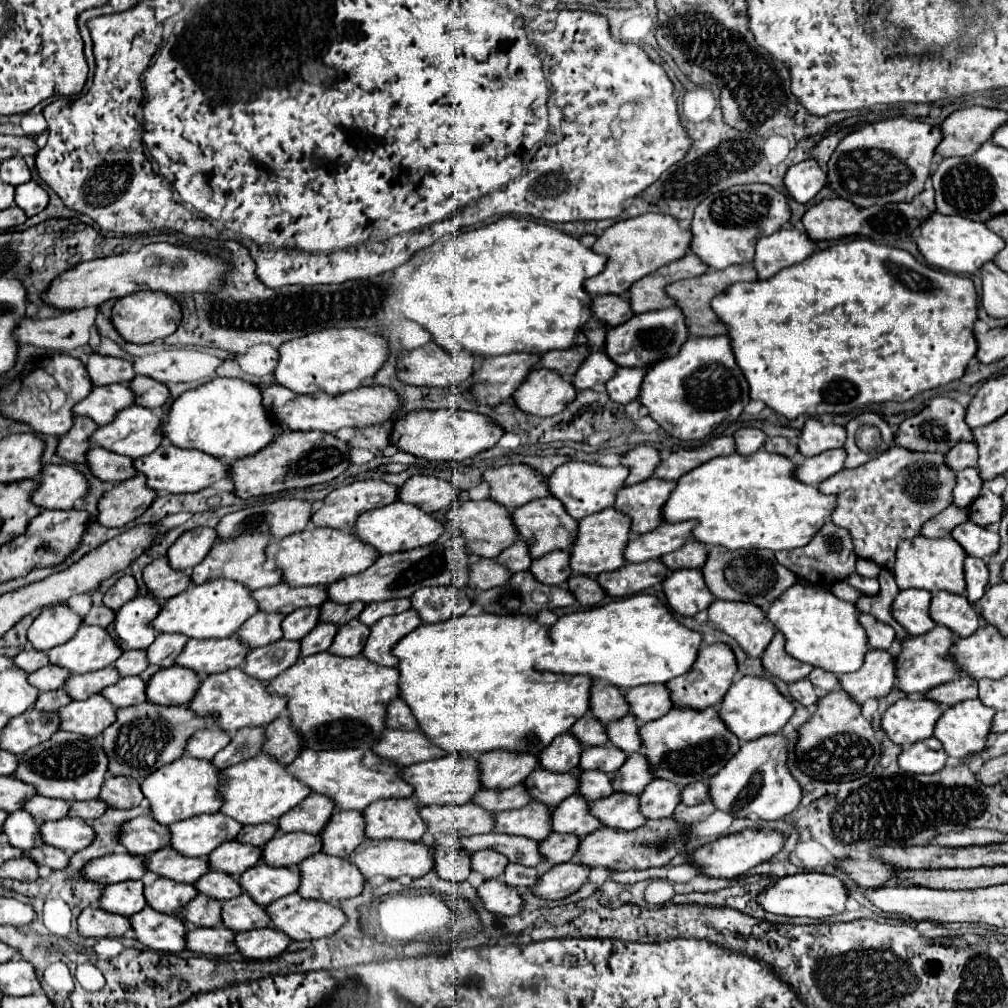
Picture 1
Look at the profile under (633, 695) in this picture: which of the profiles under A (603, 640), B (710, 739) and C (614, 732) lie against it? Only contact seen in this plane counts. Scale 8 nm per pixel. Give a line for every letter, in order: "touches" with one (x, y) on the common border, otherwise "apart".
A: touches (644, 684)
B: touches (655, 718)
C: touches (634, 718)

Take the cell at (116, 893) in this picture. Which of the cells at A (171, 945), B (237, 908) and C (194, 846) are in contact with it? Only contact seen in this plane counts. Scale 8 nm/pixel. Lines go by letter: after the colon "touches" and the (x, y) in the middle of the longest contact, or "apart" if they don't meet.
A: touches (137, 912)
B: apart
C: apart

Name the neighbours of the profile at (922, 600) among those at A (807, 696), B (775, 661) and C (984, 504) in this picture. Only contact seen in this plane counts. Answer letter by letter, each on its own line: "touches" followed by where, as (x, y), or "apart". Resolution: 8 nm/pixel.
A: apart
B: apart
C: apart

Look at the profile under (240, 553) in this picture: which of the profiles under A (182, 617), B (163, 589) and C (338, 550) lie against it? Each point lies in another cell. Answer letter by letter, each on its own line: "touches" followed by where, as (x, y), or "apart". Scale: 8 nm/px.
A: touches (224, 578)
B: touches (189, 578)
C: touches (264, 561)

